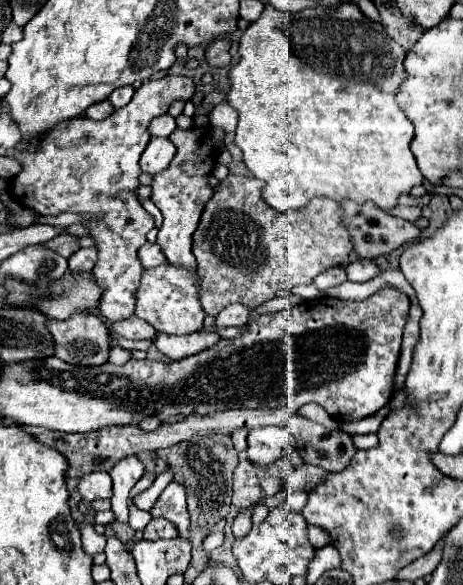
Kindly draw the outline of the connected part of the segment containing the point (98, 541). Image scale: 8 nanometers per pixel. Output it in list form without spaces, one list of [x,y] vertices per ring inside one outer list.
[[[84,522],[84,524],[78,524],[78,530],[82,532],[82,544],[84,544],[84,552],[94,556],[98,552],[104,552],[104,546],[106,546],[106,536],[104,534],[98,534],[94,530],[92,524]]]

